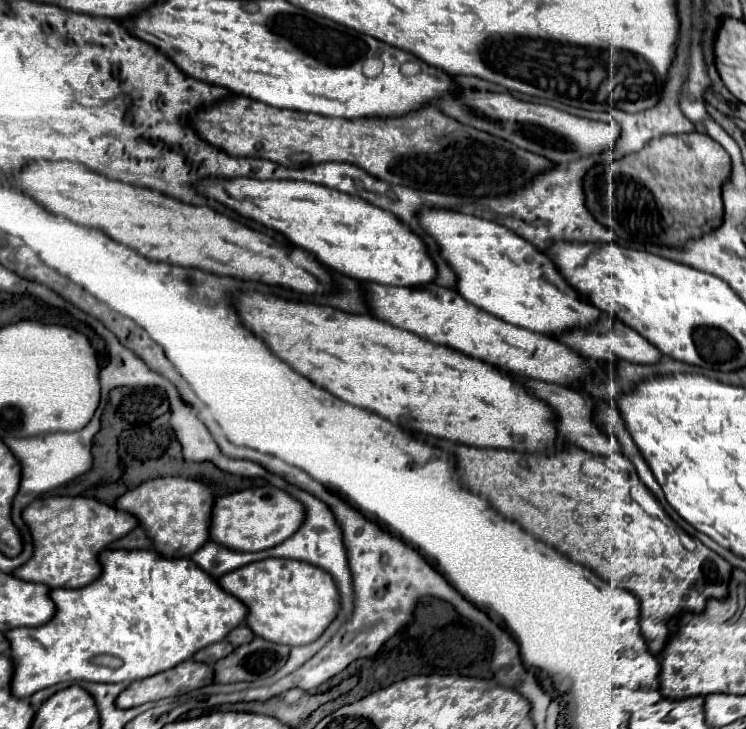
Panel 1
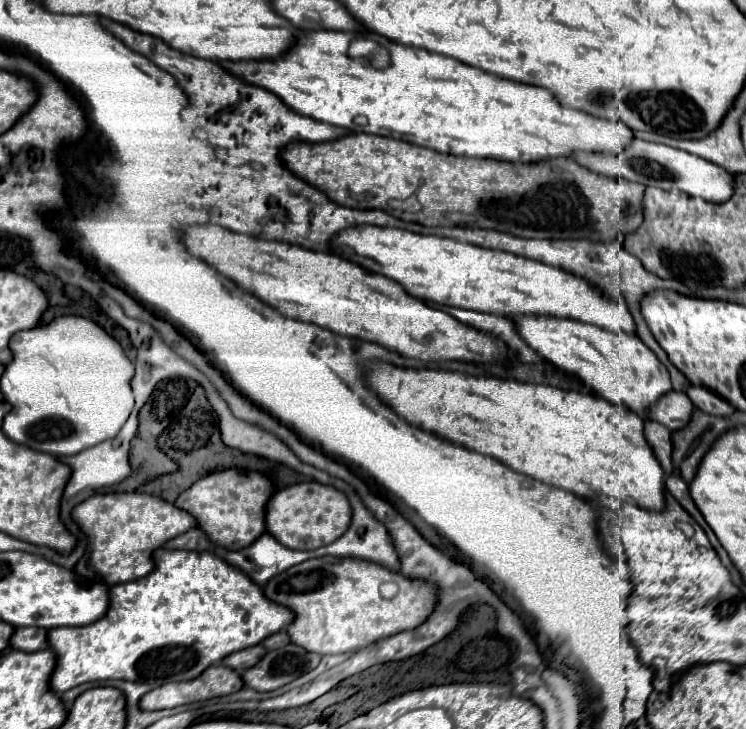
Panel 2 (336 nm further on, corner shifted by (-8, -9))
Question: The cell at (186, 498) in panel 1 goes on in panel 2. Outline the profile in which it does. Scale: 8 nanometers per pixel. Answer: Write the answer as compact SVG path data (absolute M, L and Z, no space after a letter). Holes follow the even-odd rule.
M227 468L211 472L197 480L177 498L175 506L193 514L199 522L199 528L205 530L205 534L213 542L229 550L241 550L251 546L265 532L265 506L273 494L273 482L261 472L245 474L235 468Z

